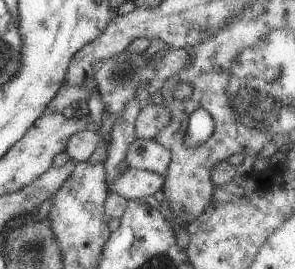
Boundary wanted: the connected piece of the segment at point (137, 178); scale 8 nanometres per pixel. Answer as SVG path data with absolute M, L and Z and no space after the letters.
M128 166L122 172L122 176L110 180L107 190L126 200L144 200L147 196L159 195L163 178L160 174Z

